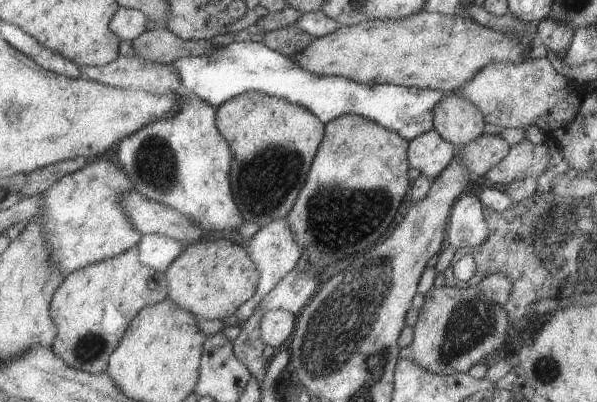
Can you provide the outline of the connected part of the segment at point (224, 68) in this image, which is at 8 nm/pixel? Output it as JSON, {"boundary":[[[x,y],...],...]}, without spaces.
{"boundary":[[[234,41],[224,47],[213,47],[209,55],[174,59],[170,65],[178,75],[180,85],[215,109],[236,95],[256,91],[304,107],[322,124],[340,116],[358,116],[374,121],[376,125],[400,135],[407,142],[433,130],[432,109],[447,94],[444,91],[392,84],[354,83],[334,75],[310,75],[302,67],[296,67],[290,58],[268,49],[262,42]]]}

